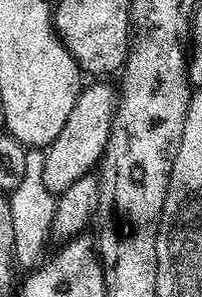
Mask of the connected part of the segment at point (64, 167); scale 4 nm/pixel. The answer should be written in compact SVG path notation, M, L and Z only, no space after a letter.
M87 84L82 94L76 99L72 112L64 123L64 128L52 143L47 145L41 154L42 183L52 194L63 193L76 179L93 174L106 151L110 123L114 118L115 102L112 100L112 89L106 85Z

